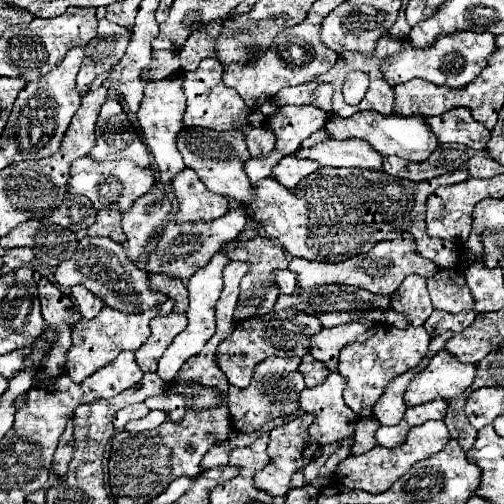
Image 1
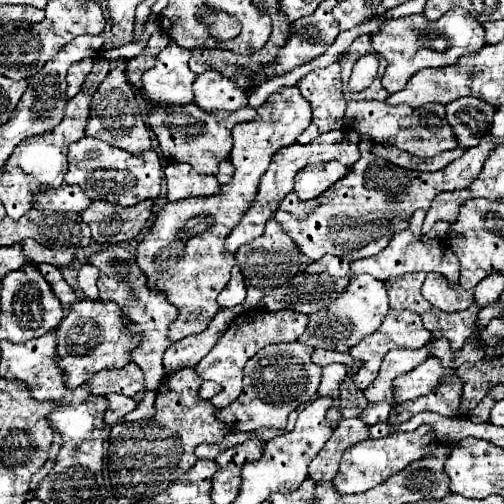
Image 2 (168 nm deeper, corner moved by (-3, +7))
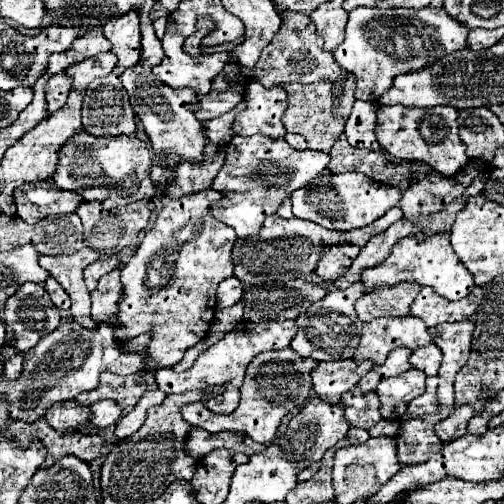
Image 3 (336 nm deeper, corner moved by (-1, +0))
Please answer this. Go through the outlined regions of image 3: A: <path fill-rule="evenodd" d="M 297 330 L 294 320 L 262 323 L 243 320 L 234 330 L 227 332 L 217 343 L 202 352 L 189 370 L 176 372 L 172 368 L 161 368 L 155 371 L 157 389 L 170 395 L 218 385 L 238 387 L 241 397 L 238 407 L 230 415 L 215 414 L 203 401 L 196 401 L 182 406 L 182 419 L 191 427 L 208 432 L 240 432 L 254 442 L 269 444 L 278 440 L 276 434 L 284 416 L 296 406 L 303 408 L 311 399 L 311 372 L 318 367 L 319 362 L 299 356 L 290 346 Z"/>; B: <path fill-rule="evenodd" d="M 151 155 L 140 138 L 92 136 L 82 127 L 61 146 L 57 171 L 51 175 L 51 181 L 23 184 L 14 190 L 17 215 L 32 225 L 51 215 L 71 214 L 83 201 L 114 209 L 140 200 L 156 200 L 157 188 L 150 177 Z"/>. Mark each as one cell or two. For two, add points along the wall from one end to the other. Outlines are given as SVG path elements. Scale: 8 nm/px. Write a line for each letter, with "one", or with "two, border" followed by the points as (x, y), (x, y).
A: two, border (289, 346), (258, 353), (246, 366), (239, 389)
B: two, border (51, 181), (62, 189), (74, 191), (83, 200)

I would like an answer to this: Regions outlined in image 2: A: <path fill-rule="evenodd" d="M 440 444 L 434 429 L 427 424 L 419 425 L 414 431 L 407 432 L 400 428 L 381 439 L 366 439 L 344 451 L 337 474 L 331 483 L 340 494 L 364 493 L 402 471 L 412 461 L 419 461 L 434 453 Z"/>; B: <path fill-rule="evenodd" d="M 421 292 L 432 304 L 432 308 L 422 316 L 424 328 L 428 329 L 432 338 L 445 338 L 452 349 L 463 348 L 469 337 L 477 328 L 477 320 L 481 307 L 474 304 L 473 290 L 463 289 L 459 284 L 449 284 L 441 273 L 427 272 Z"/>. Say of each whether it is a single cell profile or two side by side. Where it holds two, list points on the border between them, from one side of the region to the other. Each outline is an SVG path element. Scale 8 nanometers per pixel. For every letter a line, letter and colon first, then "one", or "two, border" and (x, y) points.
A: one
B: two, border (473, 304), (454, 312), (432, 308)

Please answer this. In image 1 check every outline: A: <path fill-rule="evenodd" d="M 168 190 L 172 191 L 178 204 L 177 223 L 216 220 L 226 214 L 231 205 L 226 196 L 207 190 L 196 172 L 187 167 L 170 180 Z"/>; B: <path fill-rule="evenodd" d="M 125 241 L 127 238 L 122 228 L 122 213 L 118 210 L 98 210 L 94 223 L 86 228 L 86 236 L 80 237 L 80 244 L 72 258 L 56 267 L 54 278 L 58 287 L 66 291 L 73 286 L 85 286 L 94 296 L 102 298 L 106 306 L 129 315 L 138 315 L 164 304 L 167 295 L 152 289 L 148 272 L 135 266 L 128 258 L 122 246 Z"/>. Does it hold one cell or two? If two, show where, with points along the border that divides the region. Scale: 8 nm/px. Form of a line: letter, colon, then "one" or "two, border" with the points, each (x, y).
A: one
B: two, border (86, 235), (105, 236), (117, 241), (121, 245)

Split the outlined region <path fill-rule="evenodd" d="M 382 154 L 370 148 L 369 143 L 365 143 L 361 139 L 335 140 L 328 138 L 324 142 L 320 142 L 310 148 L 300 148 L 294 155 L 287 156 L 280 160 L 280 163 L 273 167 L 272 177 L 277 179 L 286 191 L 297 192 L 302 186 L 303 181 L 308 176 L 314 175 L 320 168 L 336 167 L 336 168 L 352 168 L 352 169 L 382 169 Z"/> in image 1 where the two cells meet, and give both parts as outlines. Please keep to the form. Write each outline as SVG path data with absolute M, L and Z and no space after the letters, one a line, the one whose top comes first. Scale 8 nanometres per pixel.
M328 138L310 148L294 153L297 159L319 162L324 167L352 169L382 169L382 154L361 139L335 140Z
M290 155L273 167L272 177L277 179L286 191L297 192L308 176L316 174L323 167L319 162L297 159L294 155Z

